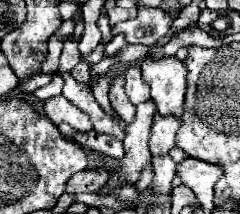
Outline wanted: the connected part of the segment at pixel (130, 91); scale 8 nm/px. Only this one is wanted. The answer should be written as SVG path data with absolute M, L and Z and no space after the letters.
M138 66L126 68L124 76L126 76L126 86L124 86L124 88L126 88L126 94L128 94L128 98L130 98L130 102L132 102L134 106L142 104L144 100L150 100L148 86L142 82L142 78L140 78L140 68L138 68Z

